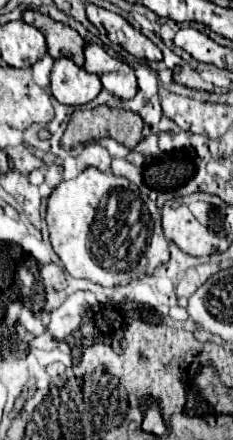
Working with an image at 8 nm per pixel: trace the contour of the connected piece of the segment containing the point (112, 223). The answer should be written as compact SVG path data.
M93 168L83 170L71 180L61 180L47 200L47 226L55 254L61 258L65 270L73 278L87 278L101 286L129 284L133 278L147 274L157 264L169 258L167 238L161 230L161 210L153 200L141 194L141 190L127 178L115 174L103 174Z

